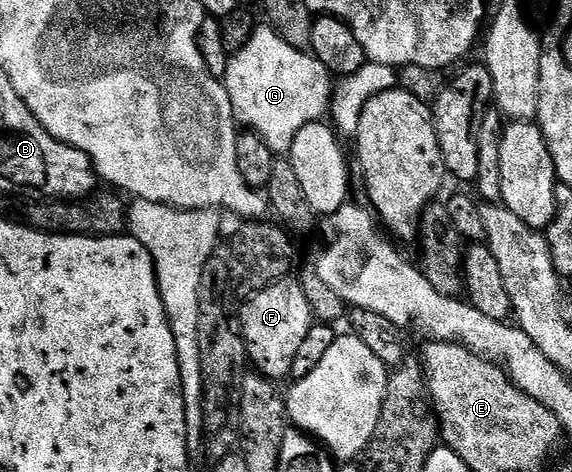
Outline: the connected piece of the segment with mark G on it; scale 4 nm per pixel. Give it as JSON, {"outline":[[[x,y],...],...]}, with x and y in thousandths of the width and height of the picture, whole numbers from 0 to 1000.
{"outline":[[[460,57],[444,61],[441,78],[414,110],[411,104],[404,112],[388,176],[402,199],[414,256],[428,273],[451,282],[465,301],[465,309],[472,309],[476,324],[503,326],[514,307],[514,292],[531,267],[565,256],[575,244],[584,161],[544,108],[507,97],[507,89],[500,89],[500,81],[493,81],[481,59]]]}

